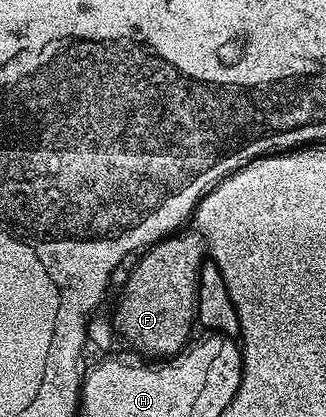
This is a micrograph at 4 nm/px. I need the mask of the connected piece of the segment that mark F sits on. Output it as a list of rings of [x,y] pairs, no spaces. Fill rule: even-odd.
[[[185,231],[170,234],[152,245],[134,266],[121,292],[121,305],[115,315],[116,331],[120,339],[122,336],[149,358],[176,356],[190,343],[189,331],[195,328],[197,285],[207,249],[200,232]]]

